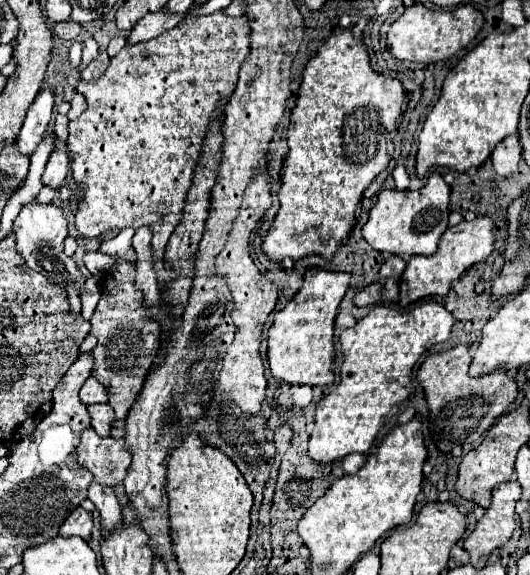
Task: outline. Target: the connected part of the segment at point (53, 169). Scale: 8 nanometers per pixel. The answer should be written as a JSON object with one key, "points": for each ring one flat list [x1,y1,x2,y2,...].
{"points":[[60,147,54,149,52,155,50,155,50,159,48,159,48,163,46,163,46,169,42,173,42,183,46,187,60,189,64,185,64,181,66,181,68,171,70,171,68,163,70,163,68,153,64,149,60,149]]}

